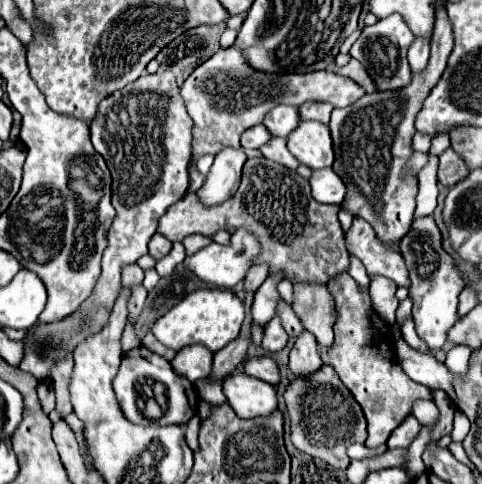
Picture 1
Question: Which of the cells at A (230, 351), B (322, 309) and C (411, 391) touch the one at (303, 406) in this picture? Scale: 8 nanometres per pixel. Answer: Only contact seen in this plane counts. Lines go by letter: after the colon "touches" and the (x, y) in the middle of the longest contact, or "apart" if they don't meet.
A: apart
B: apart
C: touches (352, 395)

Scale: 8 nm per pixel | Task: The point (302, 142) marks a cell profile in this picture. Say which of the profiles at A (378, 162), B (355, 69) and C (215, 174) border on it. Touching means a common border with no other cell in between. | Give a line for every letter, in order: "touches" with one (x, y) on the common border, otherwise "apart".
A: touches (332, 145)
B: apart
C: apart

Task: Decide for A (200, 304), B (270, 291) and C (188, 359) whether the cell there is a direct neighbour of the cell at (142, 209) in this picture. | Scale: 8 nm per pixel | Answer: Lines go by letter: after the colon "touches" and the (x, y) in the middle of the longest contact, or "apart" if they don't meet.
A: apart
B: apart
C: apart

